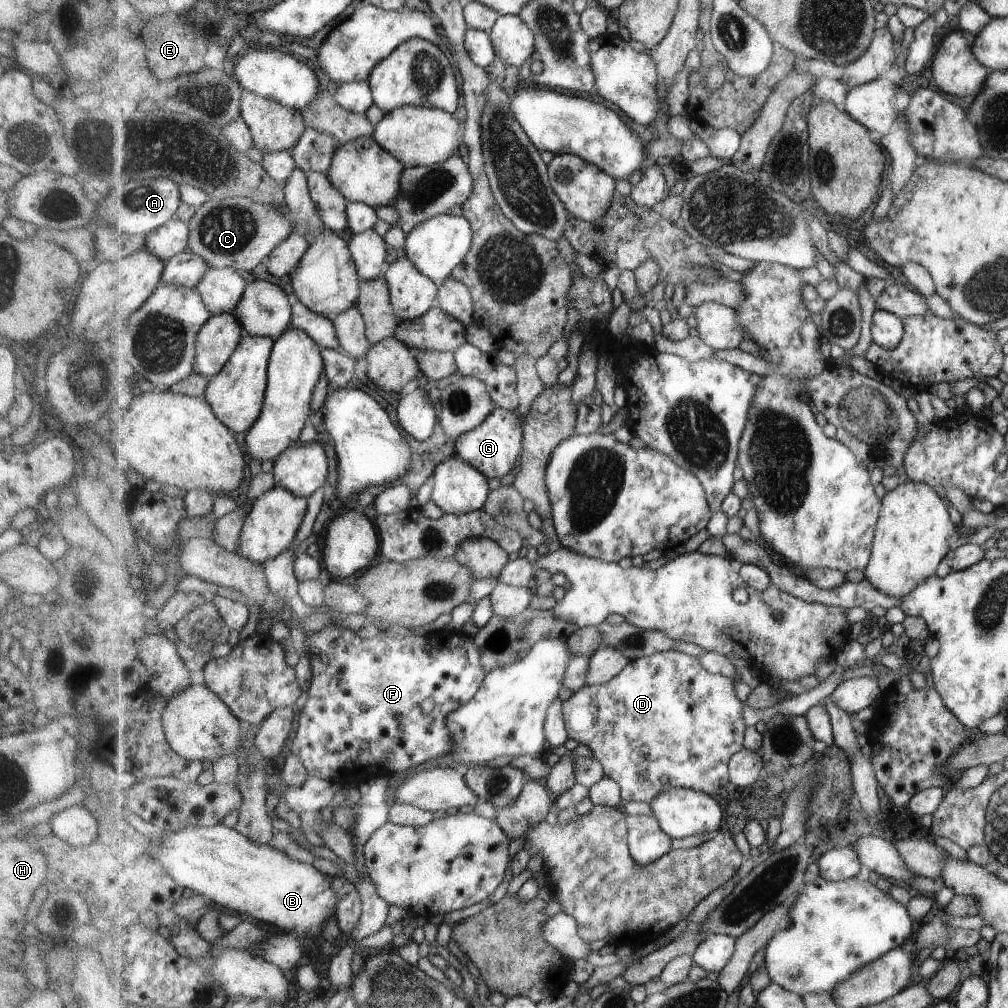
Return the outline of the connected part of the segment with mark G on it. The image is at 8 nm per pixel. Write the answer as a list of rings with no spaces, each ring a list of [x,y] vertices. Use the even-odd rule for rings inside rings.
[[[496,407],[478,428],[457,438],[456,453],[487,476],[487,479],[503,478],[512,473],[517,467],[517,462],[520,462],[524,446],[523,426],[522,418],[515,411]]]

